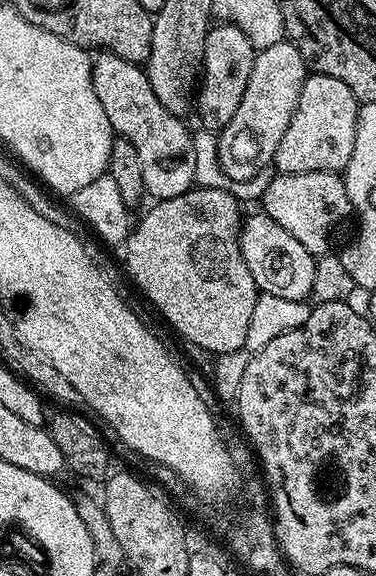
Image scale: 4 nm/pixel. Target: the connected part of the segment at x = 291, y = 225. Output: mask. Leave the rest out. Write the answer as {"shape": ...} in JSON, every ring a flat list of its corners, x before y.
{"shape":[[334,170,301,172,300,174,276,173,268,181,261,199,262,213,268,214,285,232,290,232,299,243,316,256,324,255,332,249,331,233,335,225,346,214,352,213,349,192,342,177]]}

